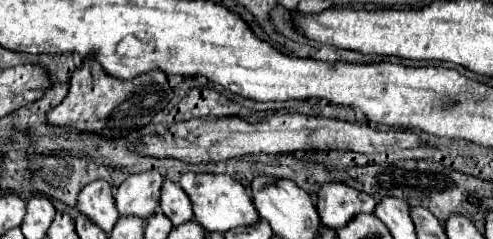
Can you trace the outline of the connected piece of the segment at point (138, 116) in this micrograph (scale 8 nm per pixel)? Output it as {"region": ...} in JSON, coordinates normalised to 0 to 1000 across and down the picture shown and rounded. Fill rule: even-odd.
{"region":[[[172,243],[168,276],[144,318],[140,393],[132,418],[95,469],[95,519],[152,536],[156,552],[172,544],[217,586],[237,586],[294,536],[343,435],[347,410],[351,377],[339,343],[339,318],[323,293],[294,301],[270,335],[237,335],[217,318],[193,251]]]}

